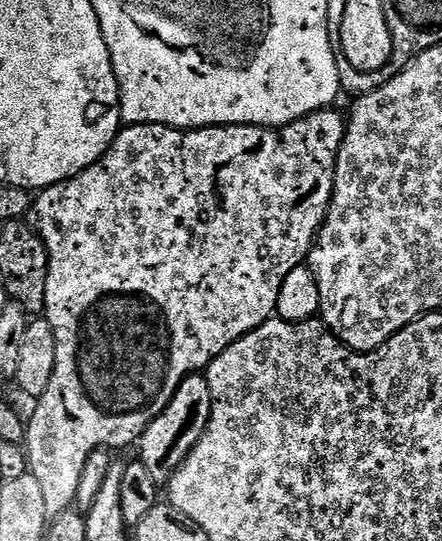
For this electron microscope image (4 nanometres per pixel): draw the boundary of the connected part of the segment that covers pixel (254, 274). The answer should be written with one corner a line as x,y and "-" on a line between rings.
325,110
323,112
312,112
309,116
304,116
301,120
296,120
292,124
286,124
282,128
260,128
256,124
225,124
223,126
209,126
206,128
194,128
185,130
182,128
168,128
165,124
129,124
121,127
116,140
106,150
106,154
98,162
94,162
86,170
82,170
74,178
63,180
60,184
55,184
43,189
33,199
32,210
30,213
30,223
42,238
42,242
48,251
48,277
46,278
46,306
43,315
50,322
54,330
54,342
58,346
58,358
54,362
54,378
50,378
50,386
46,386
46,394
42,394
35,401
36,409
26,420
26,455
27,471
34,478
38,478
38,486
42,490
42,502
46,505
48,517
57,516
69,511
76,503
78,494
79,479
82,478
83,467
86,466
87,459
95,451
100,449
115,450
114,448
124,448
127,444
135,445
140,436
170,406
170,398
182,386
182,382
187,376
194,376
203,373
222,350
226,350
236,340
242,339
248,332
253,332
258,326
262,326
266,321
273,319
278,302
278,290
282,290
282,282
286,282
286,274
290,270
301,267
307,261
308,254
312,250
312,245
316,242
316,236
320,233
320,227
324,225
324,219
328,213
328,207
332,201
332,191
334,190
334,178
336,177
336,151
342,146
344,141
344,130
346,120
343,115
339,116
336,110

